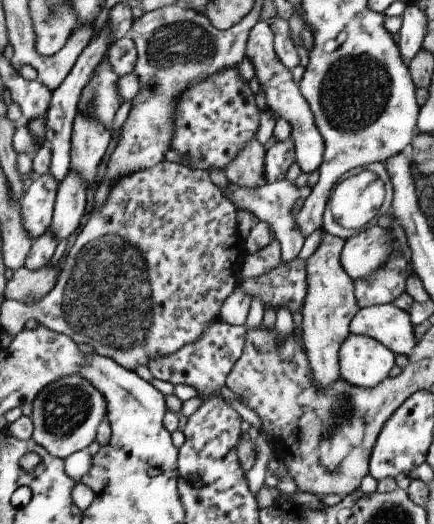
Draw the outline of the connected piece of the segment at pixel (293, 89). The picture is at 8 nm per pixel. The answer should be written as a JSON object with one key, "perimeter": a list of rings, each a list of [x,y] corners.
{"perimeter":[[[260,21],[252,28],[247,45],[247,56],[255,65],[257,81],[264,90],[269,110],[291,123],[293,129],[291,137],[295,143],[297,165],[302,169],[302,173],[314,173],[324,161],[325,141],[316,125],[311,105],[302,95],[299,83],[296,83],[292,77],[292,70],[284,65],[275,50],[275,33],[270,21]]]}

